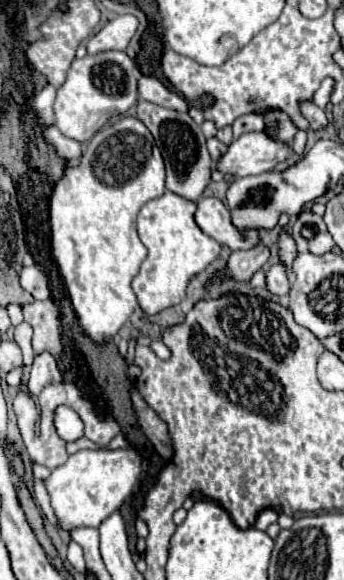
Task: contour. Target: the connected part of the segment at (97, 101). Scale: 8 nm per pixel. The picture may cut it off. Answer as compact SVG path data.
M105 51L99 55L85 55L83 59L75 59L65 83L57 89L57 99L55 99L55 125L57 129L79 141L85 143L89 141L107 121L111 121L113 117L119 115L127 115L127 111L137 103L137 75L135 75L135 65L133 61L123 53L123 51Z

